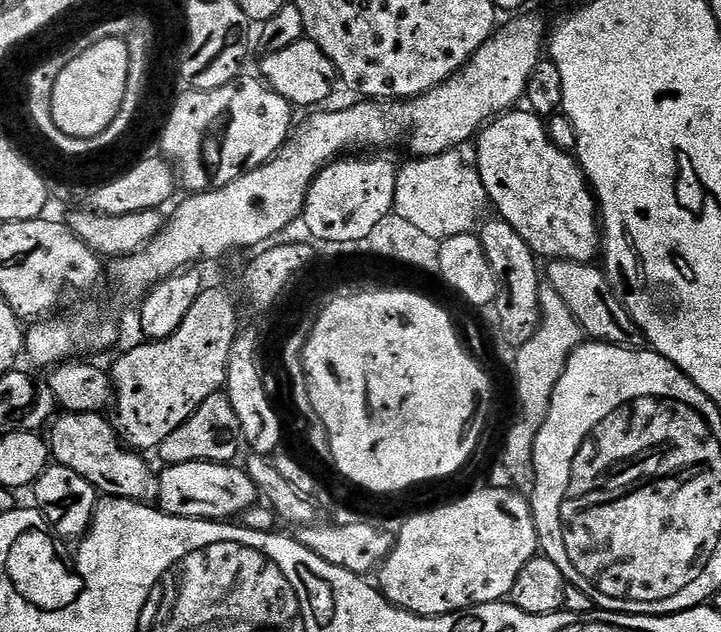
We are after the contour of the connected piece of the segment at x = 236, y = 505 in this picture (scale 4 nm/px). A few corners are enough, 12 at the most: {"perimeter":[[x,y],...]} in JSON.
{"perimeter":[[182,462],[158,476],[161,512],[231,521],[257,503],[235,463]]}

